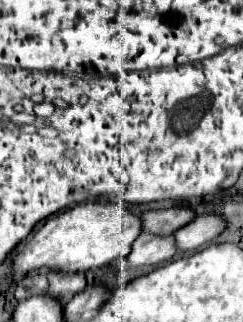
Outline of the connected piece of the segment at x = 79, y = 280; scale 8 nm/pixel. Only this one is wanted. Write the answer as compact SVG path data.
M48 272L48 294L66 304L76 292L86 288L86 278L82 272L76 276L64 276L64 272Z

